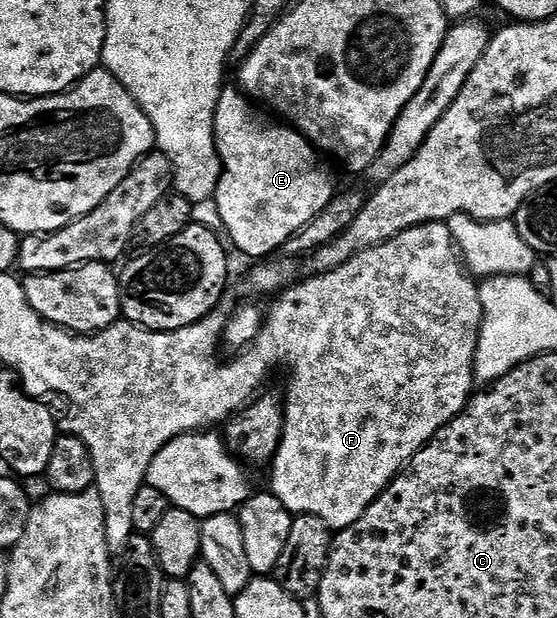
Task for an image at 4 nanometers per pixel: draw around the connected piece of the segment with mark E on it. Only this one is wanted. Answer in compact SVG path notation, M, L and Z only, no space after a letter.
M228 85L220 92L214 117L218 163L224 166L220 171L220 180L214 183L218 213L221 214L223 230L228 231L233 245L252 259L260 259L271 251L279 252L284 242L298 233L306 221L318 217L318 213L330 205L334 194L333 188L328 188L328 171L320 167L321 156L316 148L295 127L279 122L268 123L263 113L239 86Z

